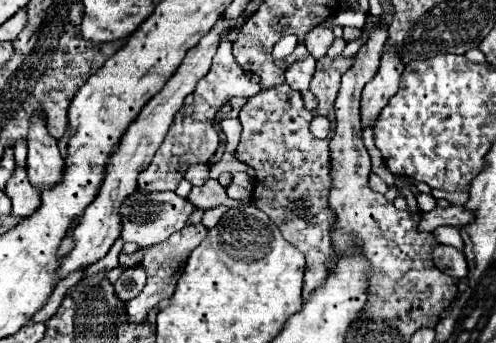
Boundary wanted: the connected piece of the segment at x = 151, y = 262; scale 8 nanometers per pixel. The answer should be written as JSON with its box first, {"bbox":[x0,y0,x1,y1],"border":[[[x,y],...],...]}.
{"bbox":[127,224,207,322],"border":[[[203,224],[185,226],[183,230],[175,232],[171,238],[167,238],[167,242],[151,246],[147,250],[147,254],[145,254],[145,258],[141,262],[145,266],[145,270],[147,270],[147,284],[145,284],[145,288],[143,288],[143,292],[139,296],[135,296],[133,300],[127,302],[127,316],[131,318],[131,322],[143,322],[147,318],[147,312],[153,306],[157,306],[163,298],[171,298],[191,250],[195,250],[203,242],[205,234],[207,234],[207,228]]]}

